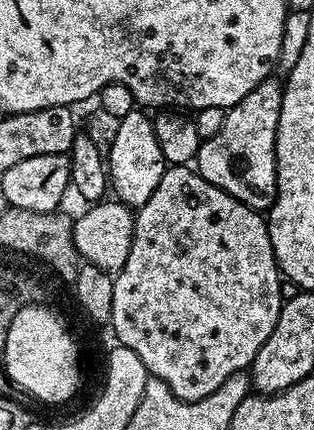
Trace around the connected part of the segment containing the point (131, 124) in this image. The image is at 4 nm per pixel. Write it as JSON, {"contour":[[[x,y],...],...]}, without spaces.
{"contour":[[[144,110],[126,114],[126,118],[120,120],[118,134],[114,134],[114,142],[106,152],[107,175],[110,177],[111,191],[116,191],[113,192],[115,199],[129,206],[146,203],[150,194],[154,194],[165,167],[166,161],[155,134],[153,117]]]}

